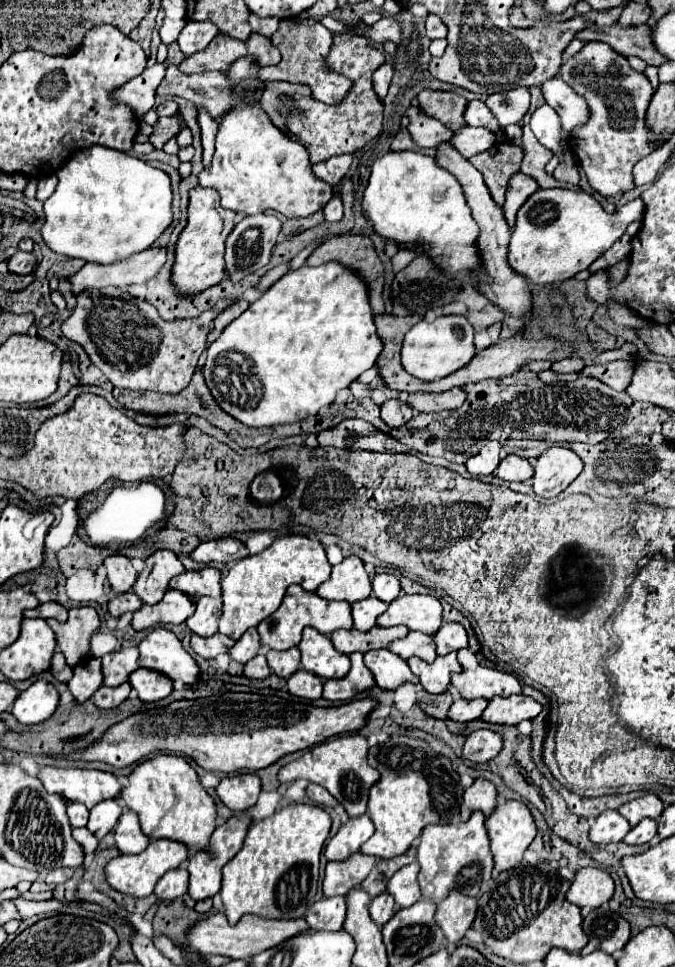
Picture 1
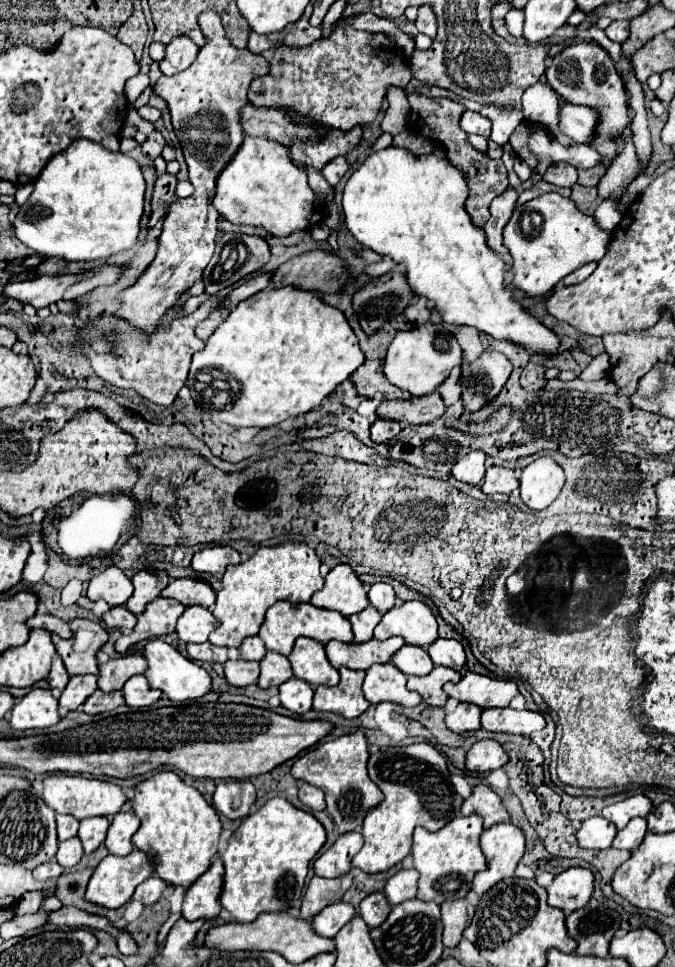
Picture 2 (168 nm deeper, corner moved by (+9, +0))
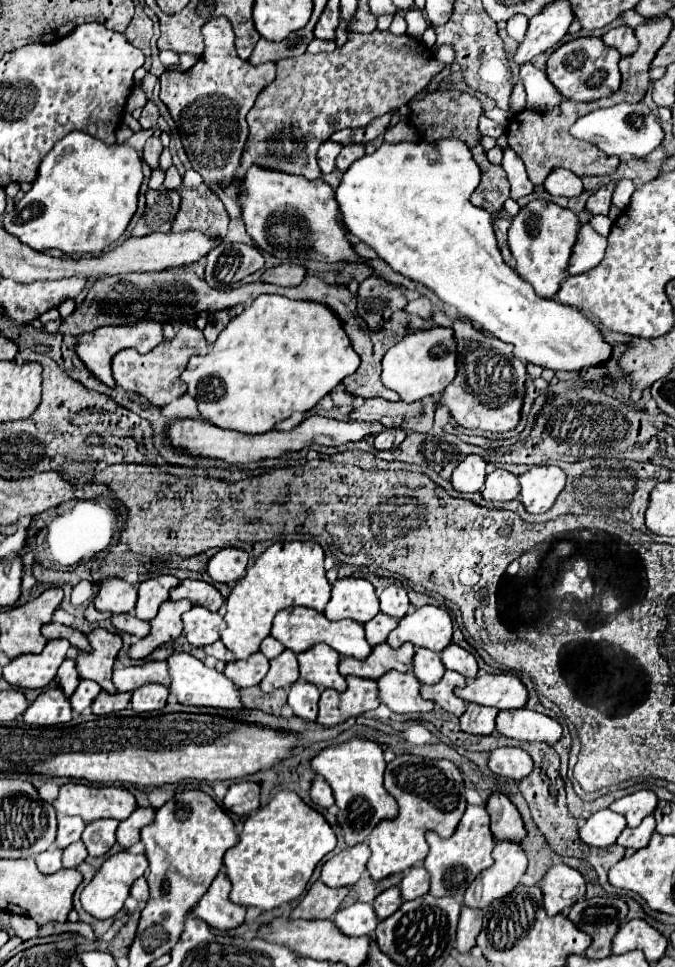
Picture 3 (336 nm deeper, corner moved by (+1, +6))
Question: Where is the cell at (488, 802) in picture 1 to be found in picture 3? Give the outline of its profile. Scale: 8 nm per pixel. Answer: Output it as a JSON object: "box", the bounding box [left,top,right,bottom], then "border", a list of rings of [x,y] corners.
{"box":[485,794,527,842],"border":[[[493,794],[485,808],[491,816],[491,834],[495,842],[499,840],[521,842],[527,836],[527,830],[517,808],[505,794]]]}

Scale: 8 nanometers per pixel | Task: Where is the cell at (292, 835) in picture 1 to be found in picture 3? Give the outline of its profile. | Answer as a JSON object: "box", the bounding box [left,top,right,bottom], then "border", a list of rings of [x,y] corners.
{"box":[223,790,337,910],"border":[[[281,790],[267,806],[249,814],[239,834],[239,844],[225,852],[223,864],[233,884],[231,900],[241,906],[257,906],[273,910],[281,904],[297,900],[325,854],[335,848],[337,840],[327,820],[307,806],[297,792]]]}

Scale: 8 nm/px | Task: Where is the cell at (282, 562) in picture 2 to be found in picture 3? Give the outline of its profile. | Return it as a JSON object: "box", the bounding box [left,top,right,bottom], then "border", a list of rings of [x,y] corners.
{"box":[221,542,331,660],"border":[[[275,542],[271,544],[241,582],[235,584],[227,598],[227,628],[221,634],[221,642],[235,654],[237,660],[247,660],[251,654],[259,652],[263,638],[271,632],[271,622],[277,612],[291,606],[305,606],[323,612],[331,598],[331,586],[325,578],[323,568],[323,548],[313,542]]]}

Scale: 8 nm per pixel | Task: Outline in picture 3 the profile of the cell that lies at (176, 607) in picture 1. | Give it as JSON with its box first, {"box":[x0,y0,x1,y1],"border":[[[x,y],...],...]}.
{"box":[129,600,193,660],"border":[[[169,600],[163,602],[159,614],[151,620],[151,634],[131,646],[131,652],[129,652],[131,658],[143,660],[159,646],[163,646],[171,640],[177,640],[183,630],[181,614],[191,608],[193,608],[191,602],[169,602]]]}

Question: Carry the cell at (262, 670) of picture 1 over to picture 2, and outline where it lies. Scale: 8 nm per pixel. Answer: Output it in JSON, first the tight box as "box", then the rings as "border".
{"box":[225,658,259,686],"border":[[[231,658],[225,662],[225,678],[233,686],[249,686],[259,678],[259,662]]]}

